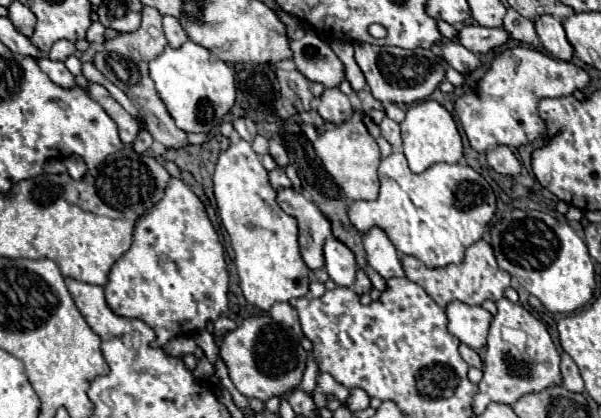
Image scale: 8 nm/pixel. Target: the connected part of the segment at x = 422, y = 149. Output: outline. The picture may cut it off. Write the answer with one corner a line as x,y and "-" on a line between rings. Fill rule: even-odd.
423,100
413,104
407,110
405,120
401,122
401,138
403,138
403,152
409,160
409,168
417,174
427,170
437,162
461,162
463,160
463,140
457,130
457,124
447,108
443,108
435,100

